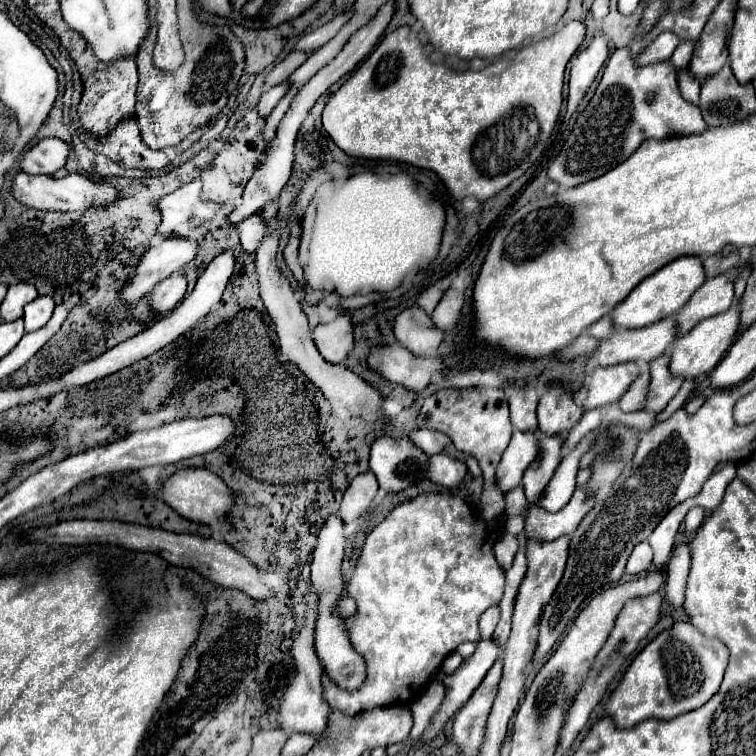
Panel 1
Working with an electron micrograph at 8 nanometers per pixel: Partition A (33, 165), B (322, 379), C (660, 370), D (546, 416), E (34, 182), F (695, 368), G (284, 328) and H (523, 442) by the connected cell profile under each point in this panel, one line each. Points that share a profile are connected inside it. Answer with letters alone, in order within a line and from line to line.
A
B G
C
D
E
F
H

